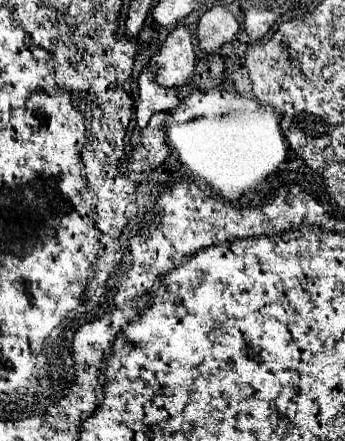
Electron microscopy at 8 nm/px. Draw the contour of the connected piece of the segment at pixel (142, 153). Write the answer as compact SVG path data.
M165 112L155 114L149 120L147 128L139 130L141 148L133 148L133 156L129 158L127 166L131 172L143 172L143 166L145 170L157 168L169 156L169 148L165 142L165 120L167 120Z

